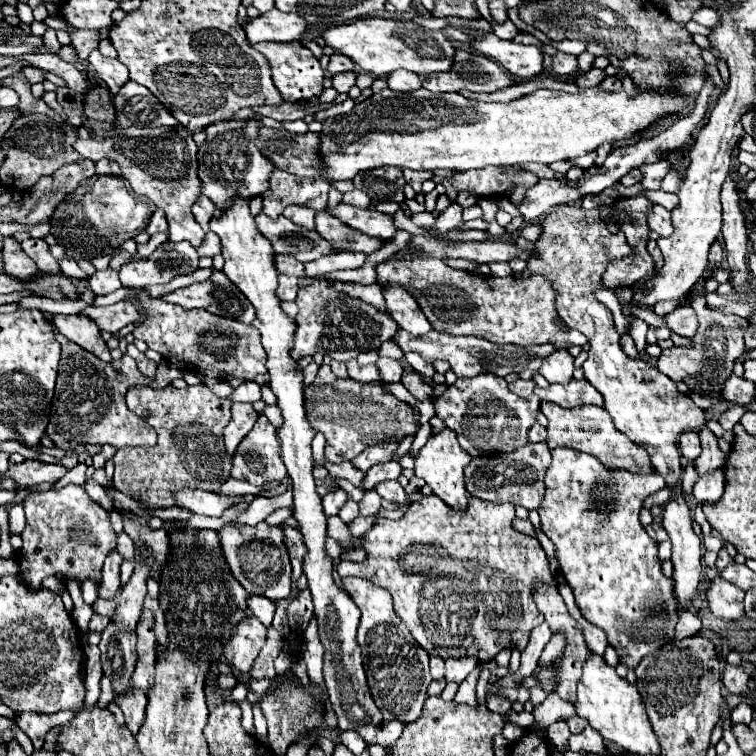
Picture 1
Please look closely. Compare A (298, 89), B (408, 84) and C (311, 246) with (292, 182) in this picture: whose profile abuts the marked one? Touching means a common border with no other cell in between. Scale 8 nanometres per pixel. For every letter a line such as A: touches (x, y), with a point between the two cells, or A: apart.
A: apart
B: apart
C: touches (270, 217)

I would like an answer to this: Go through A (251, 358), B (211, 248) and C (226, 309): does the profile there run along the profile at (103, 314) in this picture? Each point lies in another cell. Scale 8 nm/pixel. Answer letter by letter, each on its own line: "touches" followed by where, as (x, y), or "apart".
A: touches (139, 310)
B: apart
C: apart

